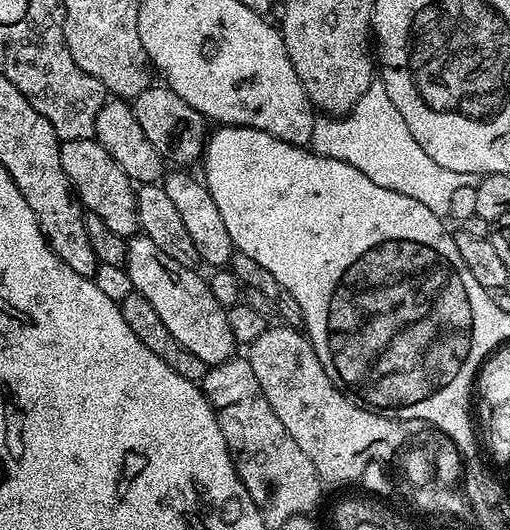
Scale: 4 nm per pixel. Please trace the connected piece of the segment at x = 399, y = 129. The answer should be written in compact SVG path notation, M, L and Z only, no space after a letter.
M379 77L373 78L370 89L358 97L347 115L317 114L310 147L322 157L354 165L358 173L366 173L366 177L370 177L374 185L382 185L382 189L394 189L394 193L422 201L430 213L441 217L450 216L450 200L456 190L476 188L481 181L481 176L474 171L454 173L454 169L442 169L438 161L423 151L422 145L410 134L406 121L402 121L402 113L398 113L394 101L390 101L390 93L386 93L386 85Z

